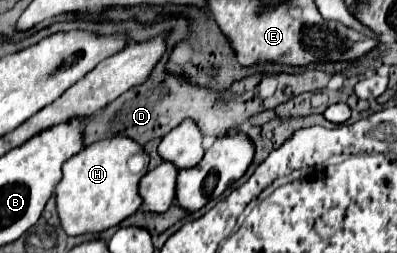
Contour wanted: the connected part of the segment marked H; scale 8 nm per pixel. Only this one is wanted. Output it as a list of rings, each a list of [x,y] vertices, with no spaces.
[[[113,136],[101,142],[93,142],[93,146],[85,146],[63,164],[63,178],[55,188],[55,196],[61,226],[69,236],[103,232],[111,226],[117,226],[141,206],[139,180],[145,176],[147,166],[141,172],[133,172],[129,168],[127,160],[135,152],[143,152],[143,146],[131,138]]]

